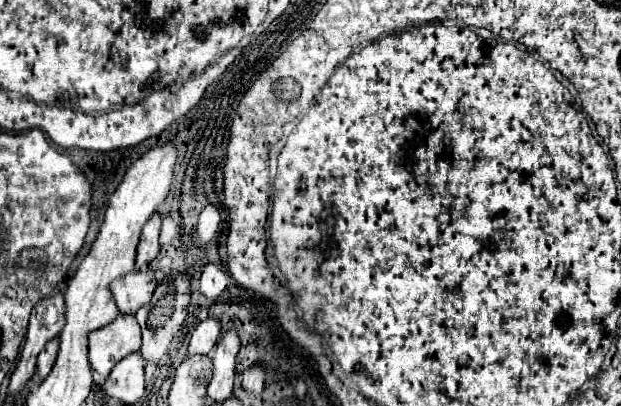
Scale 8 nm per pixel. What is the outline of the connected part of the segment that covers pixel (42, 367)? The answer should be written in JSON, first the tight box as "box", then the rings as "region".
{"box":[35,338,59,380],"region":[[[55,338],[55,340],[51,340],[51,342],[39,352],[39,356],[37,356],[37,372],[35,372],[35,376],[37,376],[39,380],[45,380],[47,374],[51,372],[53,364],[55,364],[55,352],[57,352],[57,350],[59,350],[59,340]]]}

